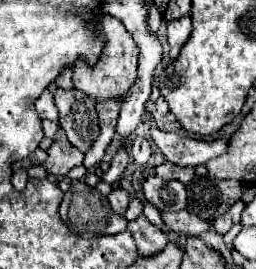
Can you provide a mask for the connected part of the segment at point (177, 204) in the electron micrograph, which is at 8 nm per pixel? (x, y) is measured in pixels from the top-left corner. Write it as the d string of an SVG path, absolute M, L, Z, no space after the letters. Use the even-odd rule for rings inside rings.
M154 174L146 176L142 180L144 196L148 202L152 202L158 210L168 210L176 212L186 208L186 188L178 180L162 180Z

